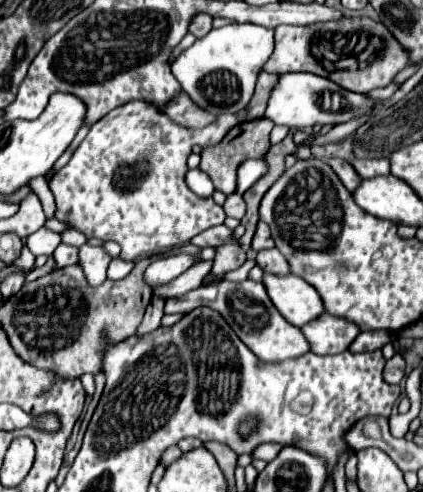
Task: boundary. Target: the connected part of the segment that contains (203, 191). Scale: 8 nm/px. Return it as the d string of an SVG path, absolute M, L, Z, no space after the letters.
M199 168L189 170L185 182L187 182L187 186L189 186L197 196L201 196L201 198L209 198L209 196L213 194L213 182L211 182L211 178L209 178L205 172L201 172Z

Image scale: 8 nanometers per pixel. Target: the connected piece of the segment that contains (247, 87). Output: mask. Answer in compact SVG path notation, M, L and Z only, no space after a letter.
M231 24L231 26L223 26L223 28L213 28L207 36L195 40L193 46L185 48L179 54L179 58L171 66L171 72L177 78L177 82L181 84L183 92L203 110L207 110L215 116L225 114L225 112L237 114L251 100L257 76L261 72L261 66L269 60L269 54L273 54L273 30L257 26L257 24Z

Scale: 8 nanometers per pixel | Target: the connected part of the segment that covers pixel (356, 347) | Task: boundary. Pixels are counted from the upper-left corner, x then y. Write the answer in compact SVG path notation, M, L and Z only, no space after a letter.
M377 330L377 332L361 332L353 344L351 344L351 352L373 352L373 350L381 350L387 342L391 342L393 336L385 330Z

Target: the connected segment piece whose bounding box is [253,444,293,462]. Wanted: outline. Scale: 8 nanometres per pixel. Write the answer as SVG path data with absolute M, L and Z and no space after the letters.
M261 444L261 446L257 446L257 450L253 452L253 458L261 458L261 460L265 460L265 462L271 462L273 458L277 458L277 454L279 454L285 446L293 446L293 444Z

